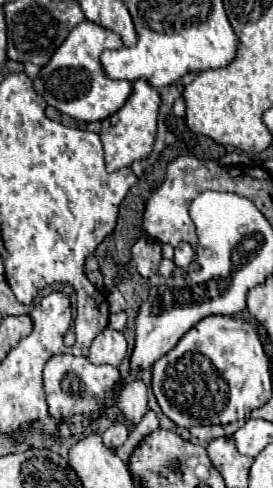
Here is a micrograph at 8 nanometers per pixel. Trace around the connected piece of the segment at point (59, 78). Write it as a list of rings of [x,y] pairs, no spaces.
[[[91,21],[79,23],[59,45],[59,49],[47,61],[47,65],[41,67],[39,75],[33,79],[37,95],[41,95],[47,105],[55,107],[57,111],[77,121],[85,123],[103,121],[105,117],[113,115],[127,101],[131,93],[131,83],[107,79],[99,65],[99,55],[105,49],[121,49],[121,47],[123,47],[121,39],[109,29],[103,29]]]

